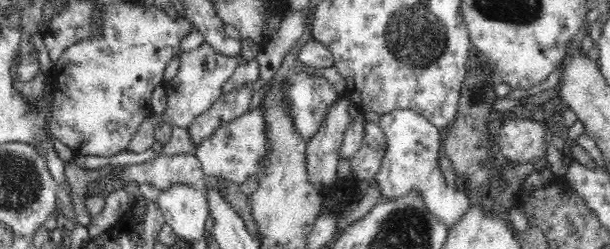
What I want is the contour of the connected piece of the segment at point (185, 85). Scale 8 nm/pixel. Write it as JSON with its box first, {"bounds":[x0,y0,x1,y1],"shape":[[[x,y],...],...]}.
{"bounds":[128,38,262,153],"shape":[[[240,38],[239,40],[241,42],[241,52],[237,55],[218,54],[205,43],[201,44],[197,49],[191,50],[191,52],[181,53],[177,74],[164,85],[167,95],[166,107],[160,113],[154,112],[142,122],[142,125],[135,132],[133,140],[131,140],[128,150],[134,153],[149,150],[150,145],[156,140],[154,137],[155,128],[161,126],[161,124],[189,129],[195,118],[205,114],[223,94],[221,88],[235,74],[239,64],[256,60],[257,54],[262,50],[262,42],[256,42],[251,38]]]}

